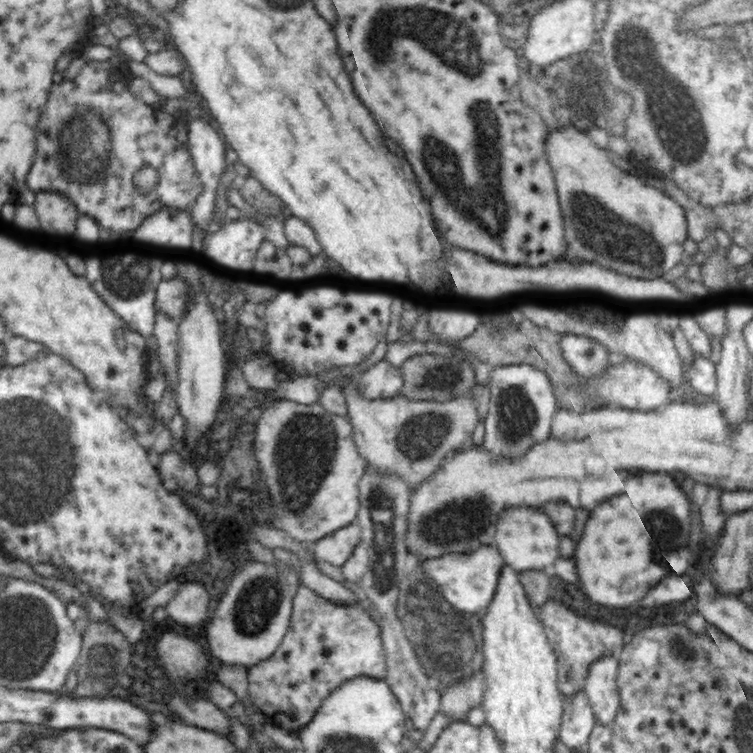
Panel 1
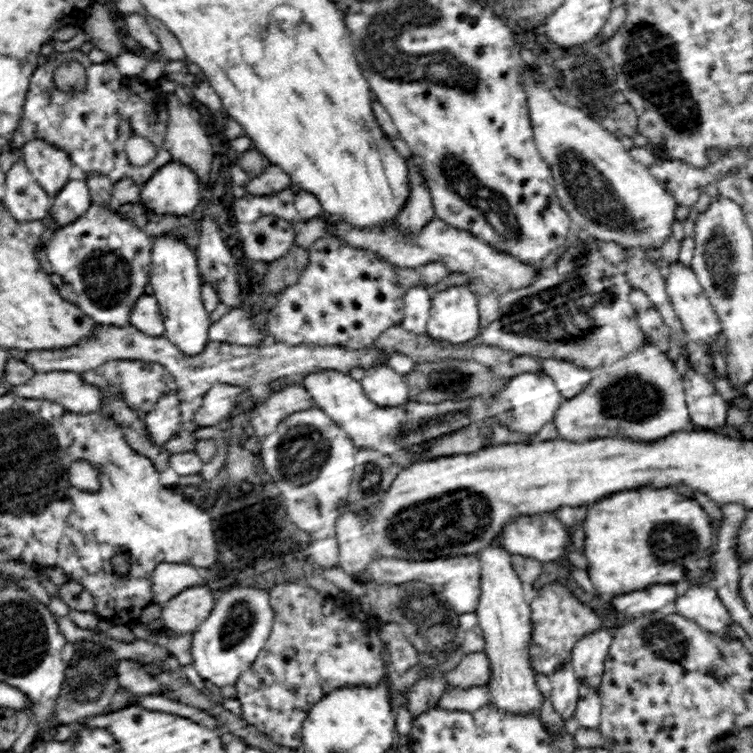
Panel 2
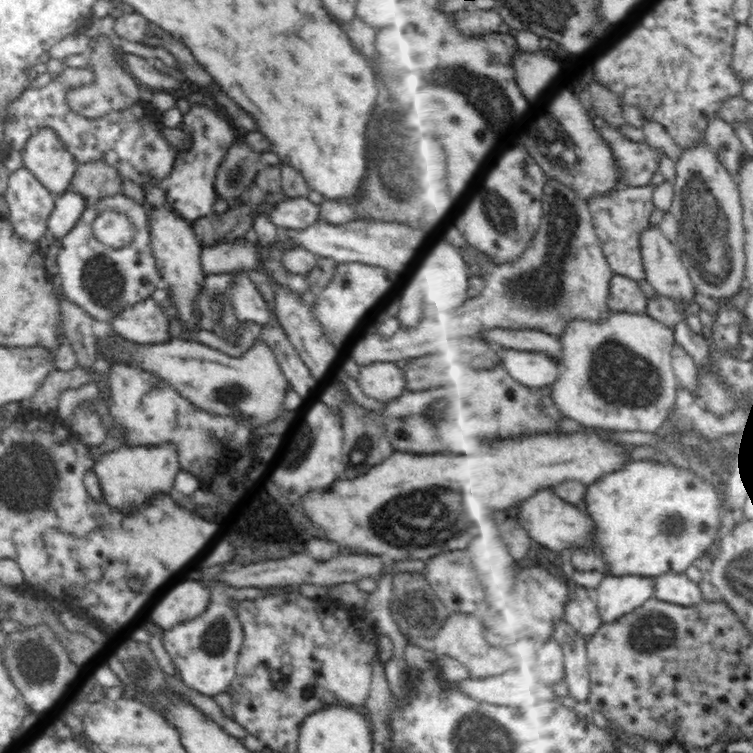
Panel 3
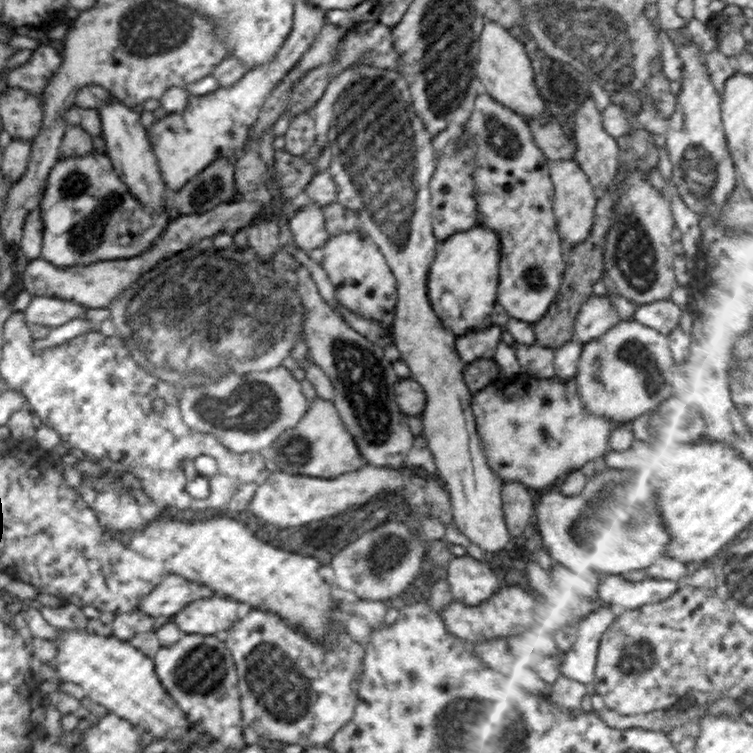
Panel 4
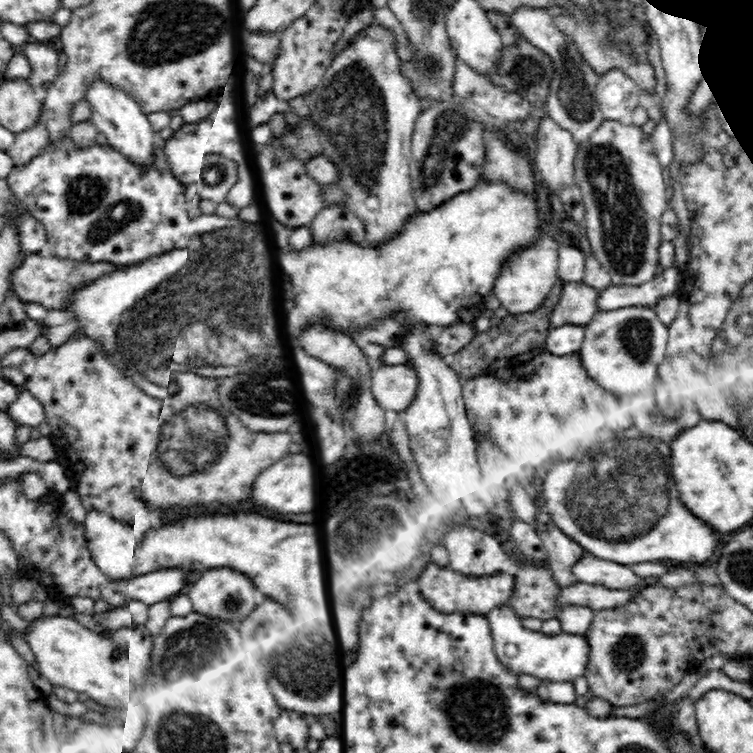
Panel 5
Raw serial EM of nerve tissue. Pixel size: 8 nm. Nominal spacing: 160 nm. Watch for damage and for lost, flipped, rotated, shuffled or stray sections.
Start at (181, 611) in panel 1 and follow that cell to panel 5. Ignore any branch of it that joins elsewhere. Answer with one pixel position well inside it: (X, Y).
(221, 593)

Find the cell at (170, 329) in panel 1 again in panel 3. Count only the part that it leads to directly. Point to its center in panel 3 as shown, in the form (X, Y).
(128, 476)

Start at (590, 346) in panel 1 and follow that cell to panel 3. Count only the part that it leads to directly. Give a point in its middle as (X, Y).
(523, 340)

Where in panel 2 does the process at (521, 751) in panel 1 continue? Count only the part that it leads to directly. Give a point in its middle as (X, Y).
(506, 620)

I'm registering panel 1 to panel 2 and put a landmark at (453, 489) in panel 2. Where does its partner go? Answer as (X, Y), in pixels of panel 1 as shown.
(460, 483)

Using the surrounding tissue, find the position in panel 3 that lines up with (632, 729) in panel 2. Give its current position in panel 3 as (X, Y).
(627, 719)

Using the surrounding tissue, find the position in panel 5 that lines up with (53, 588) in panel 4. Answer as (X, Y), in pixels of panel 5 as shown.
(56, 598)

